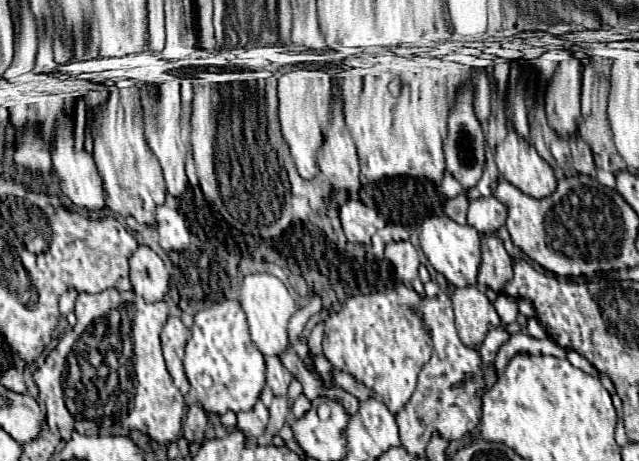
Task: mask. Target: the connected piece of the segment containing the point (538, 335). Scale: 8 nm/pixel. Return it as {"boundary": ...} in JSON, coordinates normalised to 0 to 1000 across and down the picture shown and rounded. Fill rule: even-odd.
{"boundary":[[[833,688],[825,694],[823,705],[815,716],[818,722],[826,725],[839,735],[853,735],[856,733],[856,725],[845,703],[840,690]]]}

